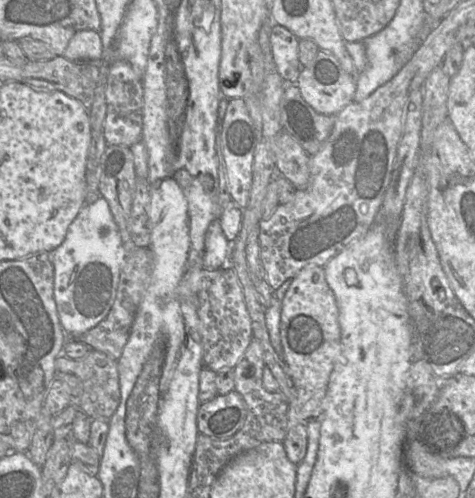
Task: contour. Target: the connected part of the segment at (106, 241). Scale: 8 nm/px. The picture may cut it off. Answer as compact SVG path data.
M104 197L85 204L70 224L63 242L52 251L54 299L60 324L69 336L80 336L108 314L115 300L126 251Z

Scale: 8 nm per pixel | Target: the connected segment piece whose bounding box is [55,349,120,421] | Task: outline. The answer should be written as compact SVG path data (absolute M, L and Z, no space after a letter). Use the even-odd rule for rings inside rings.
M91 349L84 357L79 359L69 359L64 355L59 355L55 360L57 373L70 373L77 376L83 386L82 394L77 402L80 409L92 419L109 419L115 413L120 403L120 387L118 375L118 363L107 354Z

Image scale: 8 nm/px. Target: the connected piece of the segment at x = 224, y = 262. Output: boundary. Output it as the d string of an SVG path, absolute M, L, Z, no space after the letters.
M218 219L213 220L205 235L203 266L208 270L230 266L230 244L227 240Z

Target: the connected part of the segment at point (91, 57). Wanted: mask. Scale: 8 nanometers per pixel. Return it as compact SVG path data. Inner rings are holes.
M93 30L78 31L70 39L66 49L63 52L63 56L70 61L96 61L102 56L104 59L104 52L99 32Z

